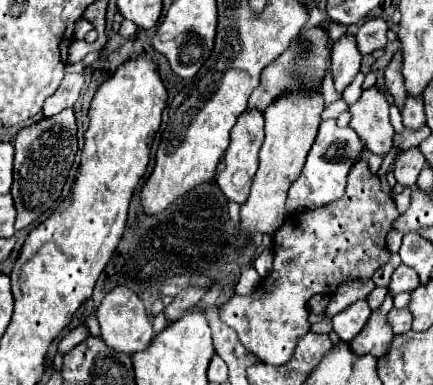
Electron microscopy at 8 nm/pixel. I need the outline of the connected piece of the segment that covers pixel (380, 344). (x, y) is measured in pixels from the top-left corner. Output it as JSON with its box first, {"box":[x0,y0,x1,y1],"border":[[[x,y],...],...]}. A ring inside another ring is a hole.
{"box":[349,294,393,358],"border":[[[387,294],[383,304],[373,310],[369,322],[365,324],[365,328],[349,342],[351,350],[357,354],[357,356],[363,356],[363,354],[373,354],[377,358],[381,358],[387,348],[391,346],[393,342],[393,330],[391,326],[387,324],[387,314],[389,310],[393,308],[393,296]]]}

